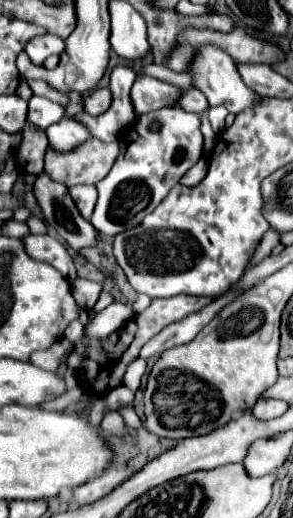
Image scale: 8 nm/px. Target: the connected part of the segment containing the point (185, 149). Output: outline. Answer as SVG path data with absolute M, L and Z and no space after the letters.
M179 107L157 109L153 113L145 113L135 119L133 127L121 139L121 153L113 163L109 175L95 185L99 191L99 199L97 199L97 207L93 211L91 223L101 235L115 237L127 229L137 227L145 219L145 215L149 215L169 195L169 191L179 183L179 179L201 159L203 135L199 125L201 121L197 113L187 113Z

